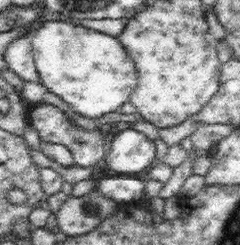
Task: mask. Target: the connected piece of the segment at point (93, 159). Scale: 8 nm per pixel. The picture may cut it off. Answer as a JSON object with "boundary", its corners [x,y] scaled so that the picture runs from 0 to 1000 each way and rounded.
{"boundary":[[[154,424],[117,441],[117,498],[150,522],[167,571],[183,580],[233,584],[275,596],[300,624],[308,661],[325,678],[375,682],[408,669],[438,645],[433,571],[413,522],[392,531],[350,531],[321,514],[296,482],[213,424]]]}

